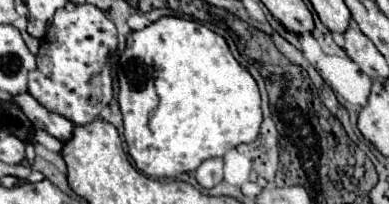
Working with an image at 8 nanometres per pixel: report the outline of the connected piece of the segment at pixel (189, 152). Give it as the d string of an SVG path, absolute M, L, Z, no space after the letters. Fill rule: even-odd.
M161 17L159 21L147 25L145 29L133 31L131 37L127 39L127 47L125 47L121 61L119 61L119 105L121 105L123 115L123 138L131 159L135 161L135 167L149 177L177 177L181 173L195 171L203 161L213 159L213 157L223 157L229 149L233 149L241 143L255 141L257 133L259 133L259 125L261 125L261 105L259 103L261 103L261 97L259 97L259 89L257 89L255 79L249 75L247 69L243 69L235 61L225 39L197 21L179 19L179 17Z

